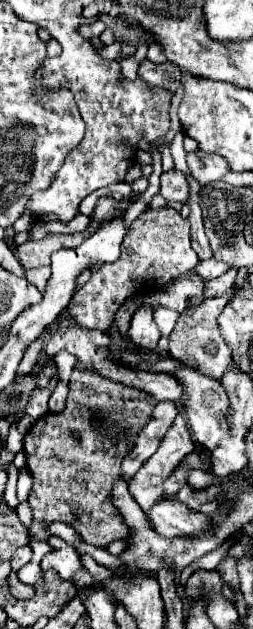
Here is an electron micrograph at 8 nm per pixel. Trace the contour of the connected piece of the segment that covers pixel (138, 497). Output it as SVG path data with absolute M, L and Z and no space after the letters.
M179 415L175 419L175 425L171 425L169 431L167 431L167 435L163 437L163 441L161 441L159 449L155 451L155 455L137 471L137 475L133 479L129 479L129 493L131 493L131 497L139 503L145 513L157 503L157 499L161 499L161 495L163 495L163 483L165 483L165 479L171 477L169 473L173 473L175 469L179 469L181 463L183 463L183 459L185 459L185 455L189 455L193 451L195 451L195 443L191 439L189 427L185 425L185 417Z

